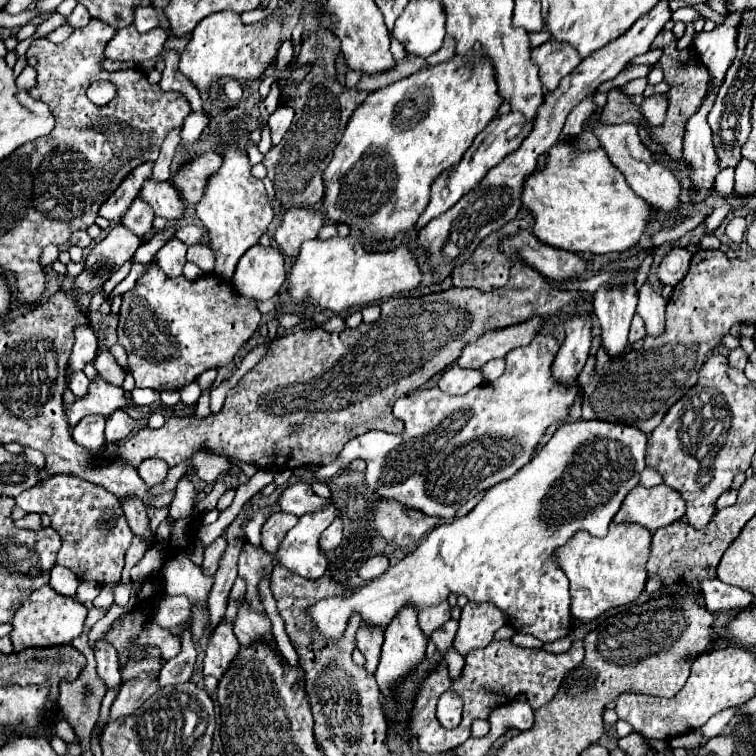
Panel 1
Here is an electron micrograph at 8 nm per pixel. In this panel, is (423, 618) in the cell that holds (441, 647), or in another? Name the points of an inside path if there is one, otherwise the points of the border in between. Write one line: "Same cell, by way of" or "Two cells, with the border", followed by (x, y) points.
Two cells, with the border (431, 639), (431, 636), (438, 629), (443, 628), (444, 623), (447, 623), (451, 618)

